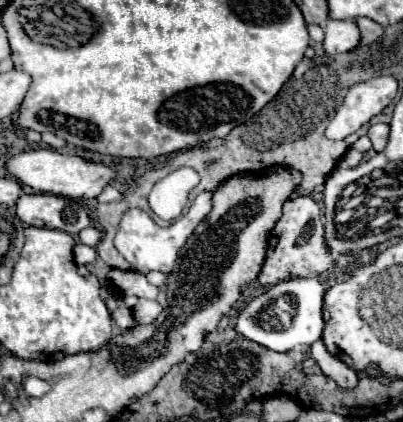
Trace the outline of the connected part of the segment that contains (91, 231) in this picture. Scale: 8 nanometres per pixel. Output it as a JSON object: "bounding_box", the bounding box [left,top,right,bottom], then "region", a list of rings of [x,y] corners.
{"bounding_box":[78,227,102,247],"region":[[[86,227],[84,231],[78,233],[78,239],[84,243],[84,245],[90,245],[90,247],[96,247],[98,241],[100,241],[102,233],[96,229],[96,227]]]}

